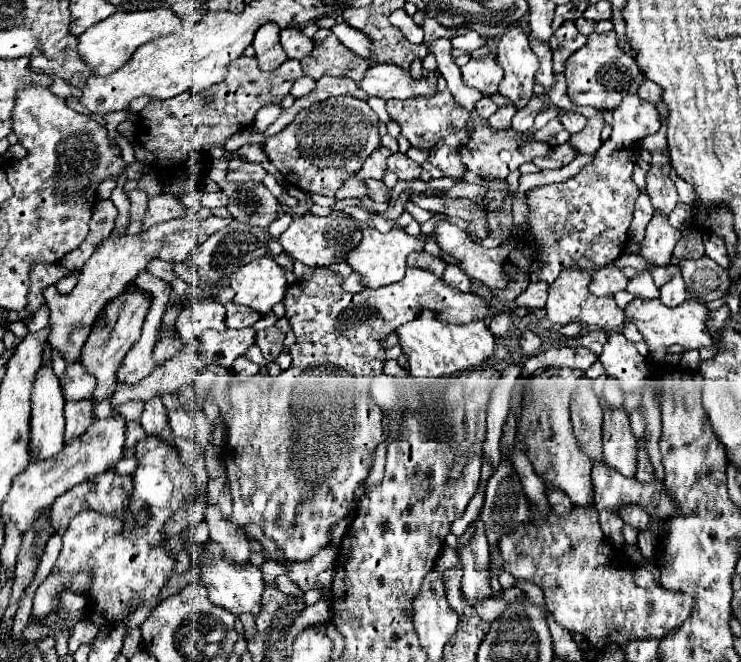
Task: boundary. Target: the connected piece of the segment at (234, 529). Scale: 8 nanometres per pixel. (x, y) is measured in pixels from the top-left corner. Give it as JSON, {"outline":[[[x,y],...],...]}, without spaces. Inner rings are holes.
{"outline":[[[212,504],[206,506],[204,518],[210,526],[210,540],[218,542],[224,548],[224,556],[234,564],[246,564],[252,554],[252,538],[246,534],[246,530],[228,520],[222,520],[220,510]]]}

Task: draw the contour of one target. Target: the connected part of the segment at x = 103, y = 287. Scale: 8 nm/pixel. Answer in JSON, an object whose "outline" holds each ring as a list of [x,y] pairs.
{"outline":[[[182,216],[182,218],[170,220],[170,222],[162,222],[144,232],[134,234],[134,236],[114,234],[94,250],[94,254],[84,264],[84,270],[78,276],[76,288],[70,294],[66,294],[66,296],[58,294],[56,286],[48,286],[44,290],[44,298],[50,308],[50,324],[52,324],[48,344],[60,352],[64,362],[74,364],[80,360],[80,348],[86,342],[86,336],[90,334],[90,328],[92,328],[98,312],[102,310],[102,304],[106,304],[106,300],[118,296],[118,292],[122,292],[122,288],[126,288],[128,282],[132,282],[140,272],[146,270],[146,264],[152,258],[158,258],[164,238],[172,232],[192,230],[192,226],[194,224],[192,224],[190,216]]]}

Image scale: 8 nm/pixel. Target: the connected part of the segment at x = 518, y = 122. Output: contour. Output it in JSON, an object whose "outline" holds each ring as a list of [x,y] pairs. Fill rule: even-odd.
{"outline":[[[530,98],[530,102],[516,112],[516,116],[512,118],[512,128],[518,130],[518,132],[528,132],[532,130],[532,124],[534,124],[534,116],[540,112],[540,110],[546,110],[548,108],[548,102],[544,98]]]}

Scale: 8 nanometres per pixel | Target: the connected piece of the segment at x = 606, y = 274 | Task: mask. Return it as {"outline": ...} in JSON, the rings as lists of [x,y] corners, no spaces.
{"outline":[[[600,268],[592,274],[592,282],[588,286],[590,294],[594,296],[614,296],[616,292],[626,288],[626,276],[620,274],[616,268]]]}

